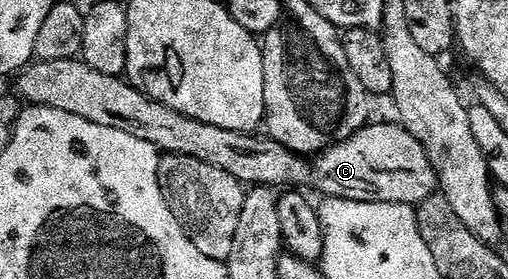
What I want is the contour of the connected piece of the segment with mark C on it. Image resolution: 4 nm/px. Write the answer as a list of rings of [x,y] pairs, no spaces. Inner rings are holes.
[[[81,58],[69,59],[68,61],[34,61],[17,76],[17,79],[17,98],[22,101],[27,99],[25,102],[29,106],[64,109],[64,113],[76,113],[76,117],[84,117],[84,121],[92,121],[96,125],[108,125],[108,129],[120,129],[120,133],[132,133],[132,137],[140,137],[140,141],[148,141],[148,145],[152,145],[159,152],[167,155],[196,157],[196,161],[204,161],[204,165],[216,165],[220,169],[224,169],[224,173],[236,177],[238,183],[249,185],[250,187],[272,187],[275,189],[306,189],[302,187],[311,187],[312,190],[319,191],[319,196],[328,199],[347,199],[348,201],[364,201],[365,203],[408,203],[411,205],[424,202],[429,195],[433,195],[439,190],[436,169],[432,165],[432,161],[428,161],[428,153],[424,153],[424,147],[420,145],[420,141],[416,141],[416,137],[412,137],[412,133],[408,133],[401,125],[394,121],[391,121],[391,123],[367,122],[366,126],[361,127],[355,135],[348,137],[343,143],[332,145],[327,151],[321,151],[321,153],[309,159],[307,156],[298,155],[296,152],[290,151],[272,138],[263,137],[263,139],[254,139],[258,137],[245,131],[220,129],[220,125],[204,125],[204,121],[196,121],[192,117],[184,117],[184,113],[176,113],[176,109],[168,109],[168,105],[160,105],[160,101],[152,101],[147,95],[136,90],[125,78],[109,75],[108,73],[99,73],[96,69],[89,67],[87,63],[83,63]]]

